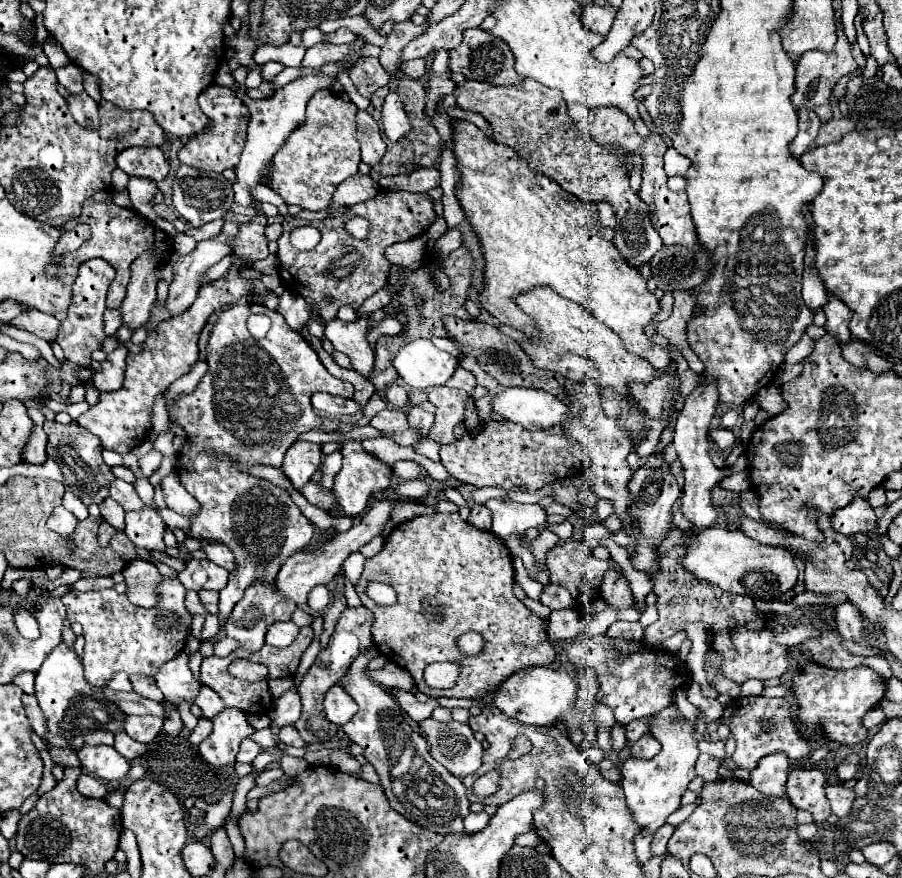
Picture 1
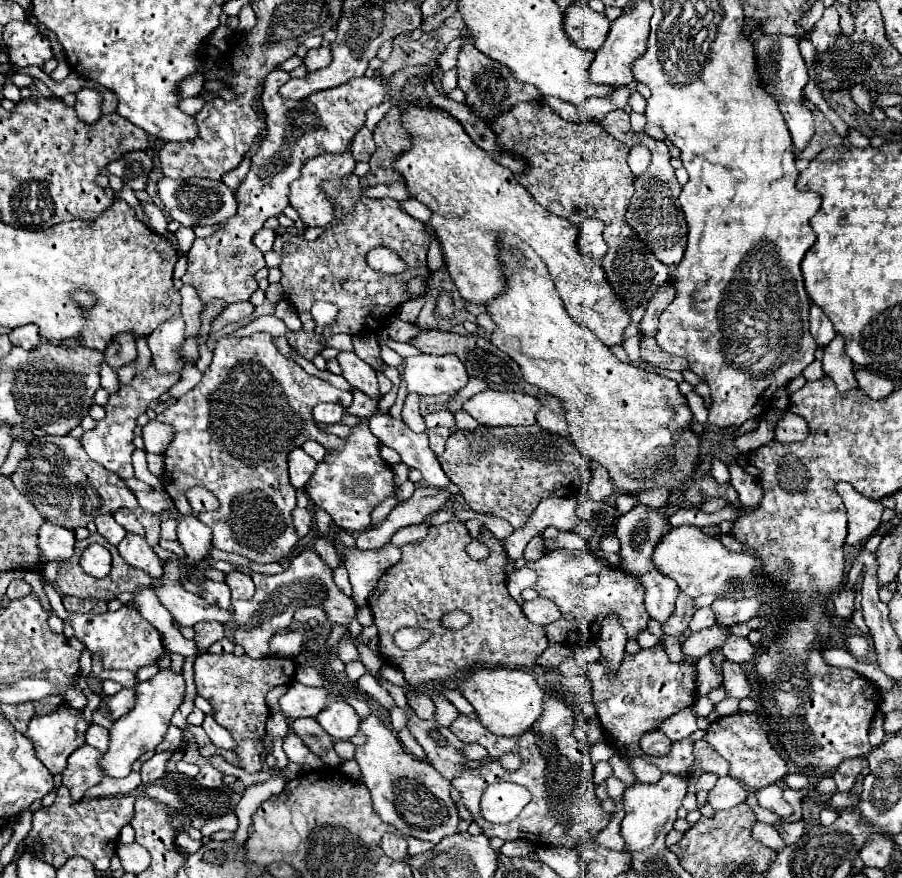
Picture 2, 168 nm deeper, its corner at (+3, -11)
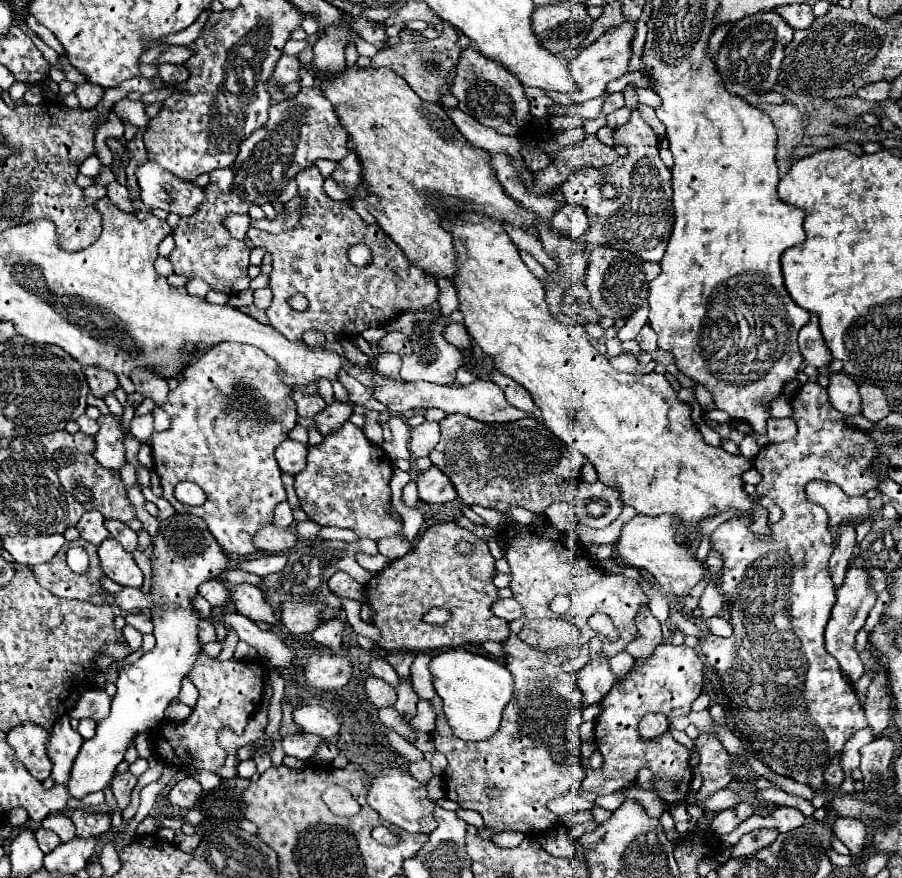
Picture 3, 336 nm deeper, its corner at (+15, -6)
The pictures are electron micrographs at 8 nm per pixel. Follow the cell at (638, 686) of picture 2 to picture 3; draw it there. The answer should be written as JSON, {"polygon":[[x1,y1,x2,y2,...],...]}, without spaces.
{"polygon":[[661,645,653,659,645,663,635,661,635,671,623,681,615,683,609,695,601,701,603,711,595,721,595,743,603,753,603,767,589,769,579,791,593,791,597,795,609,795,627,789,637,779,637,771,647,767,653,773,653,791,665,803,681,803,689,795,689,783,693,771,689,767,689,749,673,737,643,739,637,733,639,719,647,713,663,713,667,717,679,717,691,712,691,705,703,689,703,661,699,653,687,645]]}

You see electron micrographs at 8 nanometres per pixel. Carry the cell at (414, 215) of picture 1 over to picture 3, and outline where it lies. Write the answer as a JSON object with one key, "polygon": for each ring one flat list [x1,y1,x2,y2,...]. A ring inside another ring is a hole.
{"polygon":[[317,167,303,169,295,175,297,181,297,191,303,197,301,203,301,219,295,229,291,231,281,231,277,235,259,231,259,229,249,229,247,235,253,241,253,245,263,247,271,253,273,257,273,271,271,271,271,283,269,289,273,291,273,303,267,309,269,323,285,335,289,341,301,341,301,335,309,329,317,329,321,333,333,333,333,335,349,335,357,337,369,327,383,327,397,315,405,311,419,311,423,307,429,307,431,303,437,301,439,289,435,279,427,279,427,273,413,267,409,259,405,259,405,253,389,239,389,235,383,233,379,225,367,225,351,207,349,201,333,201,325,195,323,191,323,177],[353,243,365,243,373,251,373,261,365,267,357,267,347,259,347,251],[303,293,309,299,309,309,303,313,293,311,287,305,287,299,291,295]]}

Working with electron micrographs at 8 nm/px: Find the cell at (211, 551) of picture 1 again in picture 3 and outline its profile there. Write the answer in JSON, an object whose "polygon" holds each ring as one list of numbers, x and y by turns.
{"polygon":[[237,585,231,593,231,601,237,609,237,613,245,615,247,619,255,623,267,623,267,625,277,625,277,617,273,607,267,603,263,593,253,587,253,585]]}

